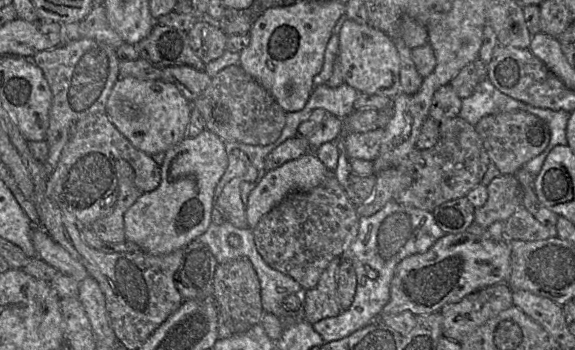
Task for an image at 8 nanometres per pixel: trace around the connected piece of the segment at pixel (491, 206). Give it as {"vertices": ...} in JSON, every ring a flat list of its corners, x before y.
{"vertices":[[513,174,500,175,488,185,486,203,476,208,475,222,484,229,495,222,505,222,522,207,523,188]]}

